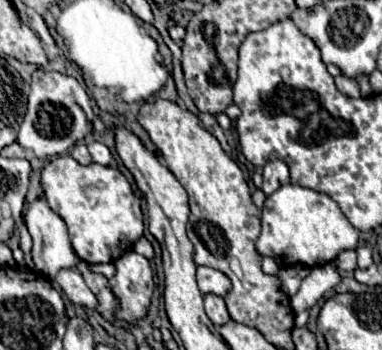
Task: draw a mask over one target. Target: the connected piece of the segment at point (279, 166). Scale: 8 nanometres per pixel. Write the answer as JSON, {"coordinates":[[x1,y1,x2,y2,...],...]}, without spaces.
{"coordinates":[[269,161,263,167,263,193,269,195,273,191,277,191,281,185,289,183,289,169,283,161]]}

